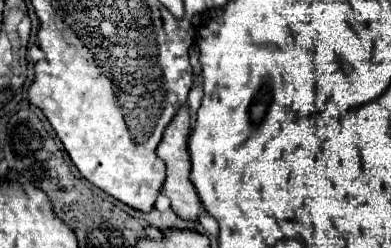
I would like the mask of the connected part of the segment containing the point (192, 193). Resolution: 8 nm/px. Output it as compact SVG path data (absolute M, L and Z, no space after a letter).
M182 107L176 117L170 121L170 125L164 131L164 137L156 149L156 153L164 159L166 163L166 181L164 181L164 189L170 197L172 209L182 217L182 219L198 219L200 213L200 201L198 201L198 193L190 181L190 153L188 153L188 137L190 137L190 115L188 115L188 107Z

